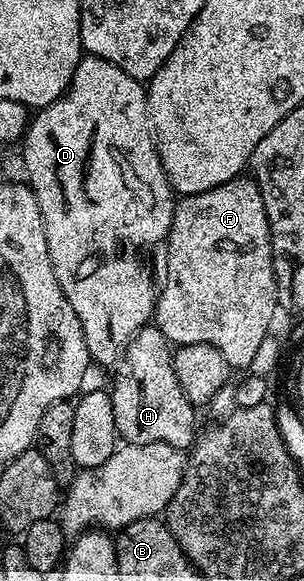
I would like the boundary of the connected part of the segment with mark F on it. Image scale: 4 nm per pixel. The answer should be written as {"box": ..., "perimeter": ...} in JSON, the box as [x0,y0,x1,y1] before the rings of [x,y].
{"box":[153,175,279,370],"perimeter":[[[243,175],[234,177],[228,183],[220,183],[220,187],[212,187],[212,191],[203,193],[191,193],[183,196],[175,204],[174,218],[170,232],[174,235],[174,260],[168,263],[170,270],[170,289],[157,294],[154,306],[153,324],[158,326],[159,331],[165,335],[171,346],[191,345],[192,343],[208,343],[224,355],[224,359],[230,364],[231,370],[249,370],[252,359],[256,359],[256,350],[260,343],[264,343],[266,337],[271,336],[270,324],[274,321],[274,309],[279,308],[278,292],[276,291],[276,279],[274,278],[274,264],[272,263],[272,243],[270,242],[270,228],[268,227],[268,215],[264,211],[264,199],[257,181],[253,176]]]}

